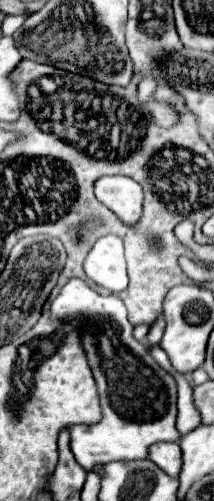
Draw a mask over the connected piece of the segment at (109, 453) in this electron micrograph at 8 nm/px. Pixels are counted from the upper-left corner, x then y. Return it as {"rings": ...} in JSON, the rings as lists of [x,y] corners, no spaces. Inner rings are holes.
{"rings":[[[69,280],[51,302],[51,318],[81,318],[83,348],[93,370],[103,418],[91,426],[71,426],[71,450],[75,460],[89,472],[97,464],[113,460],[143,460],[155,442],[177,442],[177,384],[149,356],[145,344],[133,338],[133,324],[127,320],[127,308],[117,294],[101,296],[83,280]]]}

